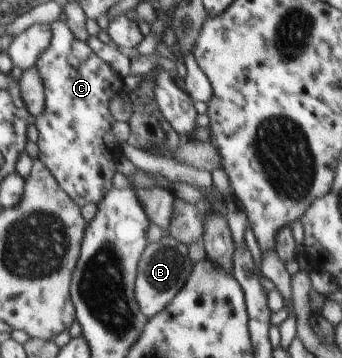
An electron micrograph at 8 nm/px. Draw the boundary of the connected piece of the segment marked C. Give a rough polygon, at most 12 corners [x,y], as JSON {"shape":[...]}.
{"shape":[[61,20],[36,63],[40,162],[79,208],[112,190],[123,78]]}

